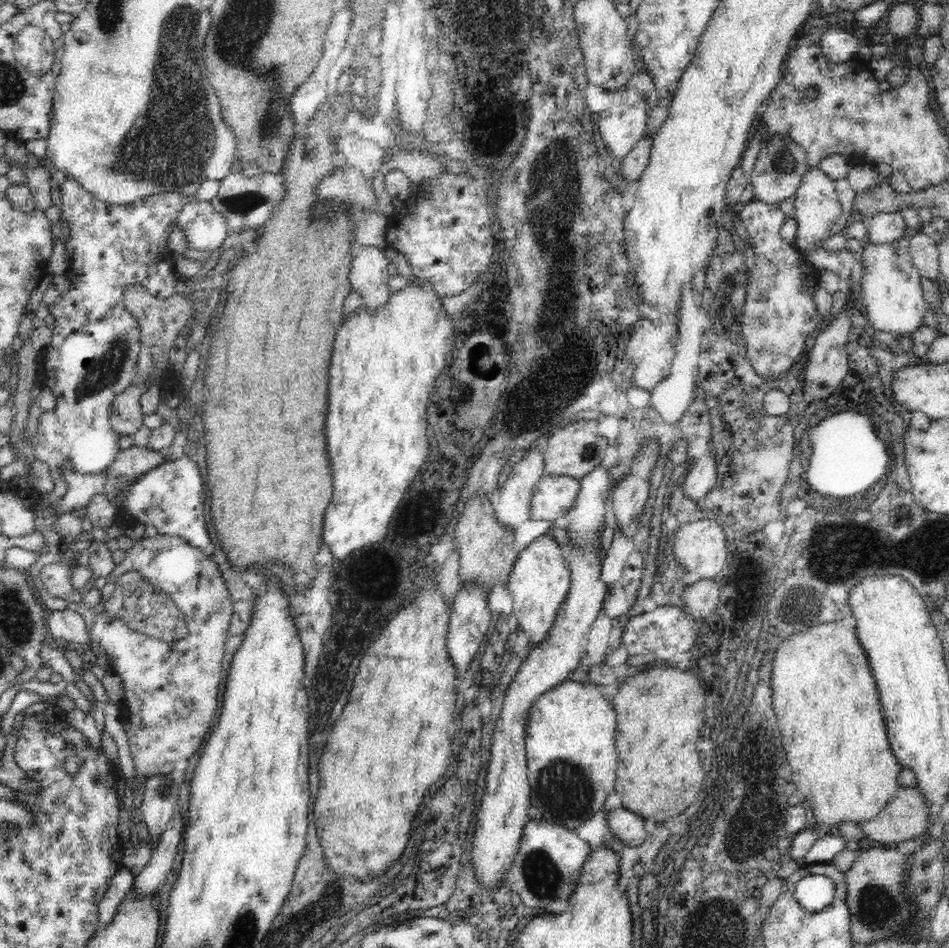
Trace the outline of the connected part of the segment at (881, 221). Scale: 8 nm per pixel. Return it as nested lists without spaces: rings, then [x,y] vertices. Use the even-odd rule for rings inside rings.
[[[880,212],[868,222],[868,243],[896,243],[904,237],[909,237],[910,230],[902,214],[892,212]]]

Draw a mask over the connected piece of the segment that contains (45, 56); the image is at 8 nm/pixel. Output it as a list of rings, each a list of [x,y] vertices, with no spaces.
[[[28,25],[15,38],[14,58],[34,77],[50,73],[55,60],[53,40],[43,27]]]

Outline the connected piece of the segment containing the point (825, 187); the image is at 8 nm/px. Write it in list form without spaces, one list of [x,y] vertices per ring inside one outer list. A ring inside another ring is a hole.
[[[812,166],[804,176],[800,187],[795,193],[795,211],[793,219],[798,224],[798,236],[792,244],[798,251],[811,250],[815,245],[824,243],[827,240],[832,226],[842,216],[842,206],[836,194],[836,182],[830,179],[818,166]]]

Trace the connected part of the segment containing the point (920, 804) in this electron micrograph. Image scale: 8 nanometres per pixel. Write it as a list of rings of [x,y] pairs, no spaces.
[[[900,788],[896,798],[890,800],[886,808],[882,809],[872,820],[861,826],[865,837],[881,842],[884,846],[894,846],[898,842],[920,837],[929,826],[929,804],[922,799],[922,792],[917,788]]]

